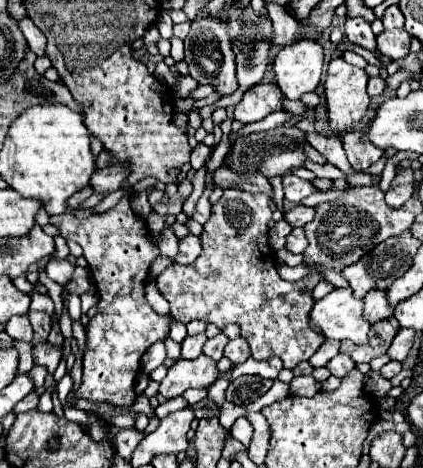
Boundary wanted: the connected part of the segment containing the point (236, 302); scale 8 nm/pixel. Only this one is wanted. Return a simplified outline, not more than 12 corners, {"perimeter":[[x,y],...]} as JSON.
{"perimeter":[[226,189],[192,265],[156,277],[170,313],[236,323],[286,369],[324,341],[312,273],[280,279],[268,193]]}

